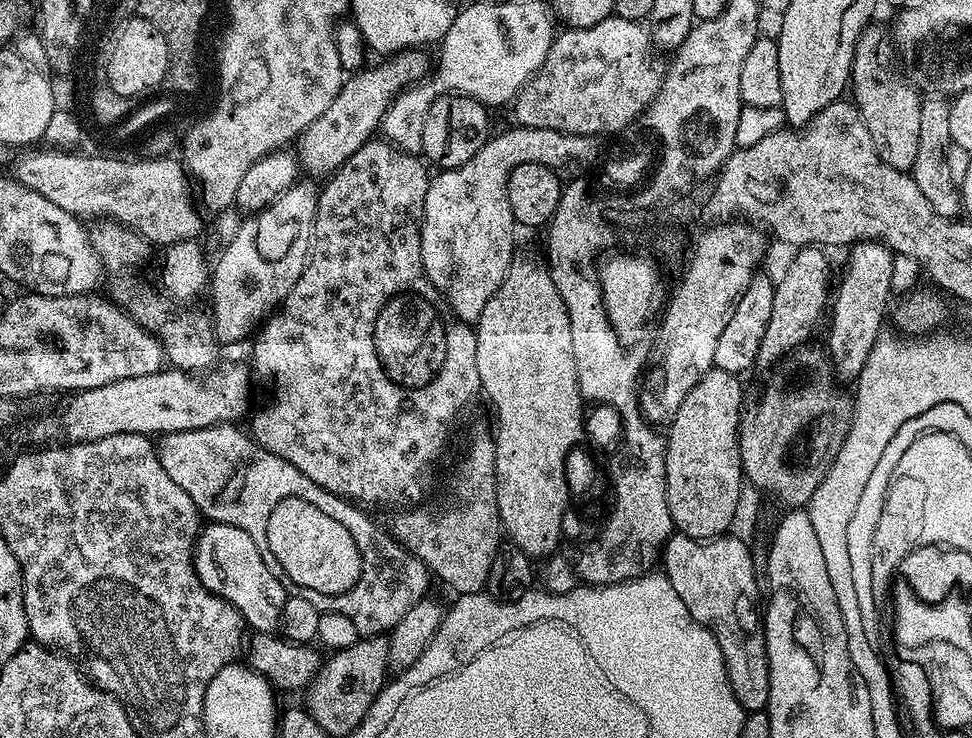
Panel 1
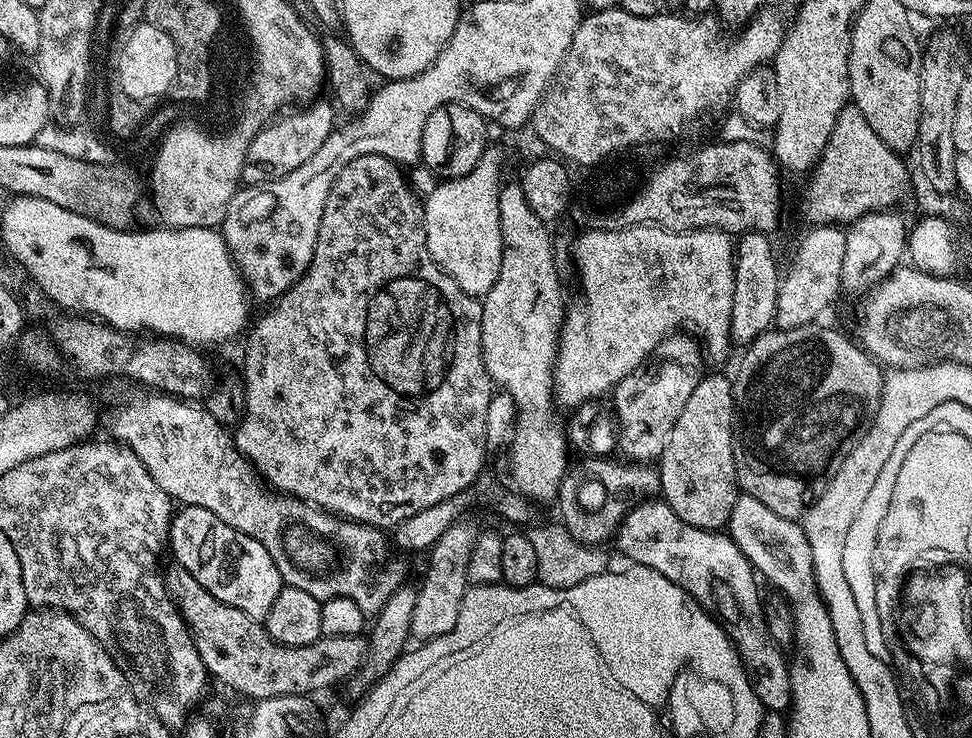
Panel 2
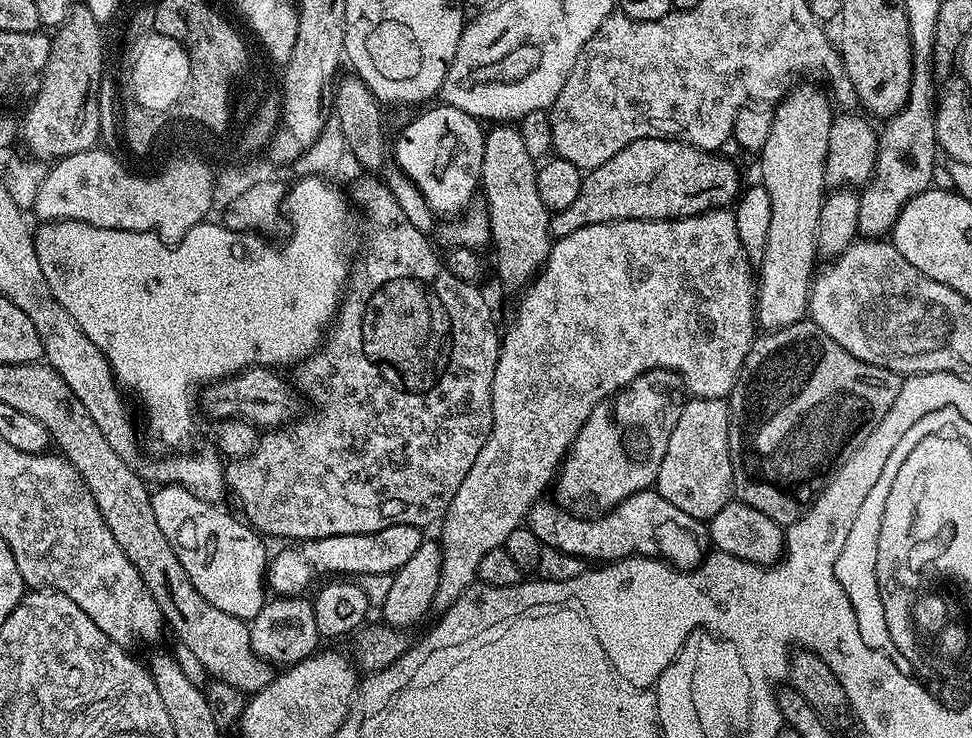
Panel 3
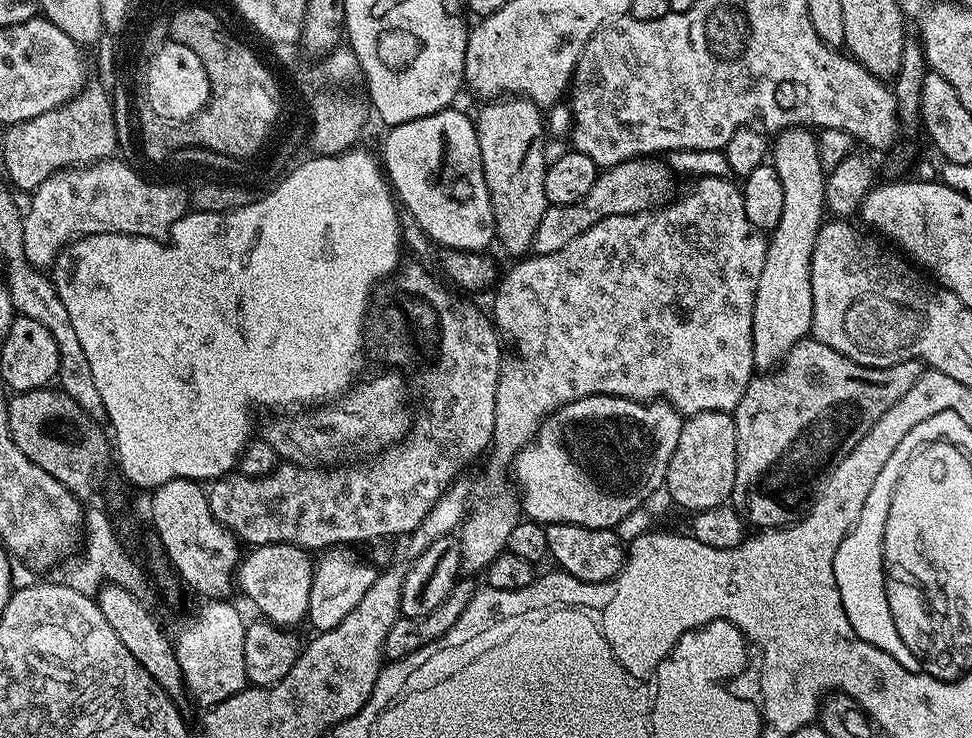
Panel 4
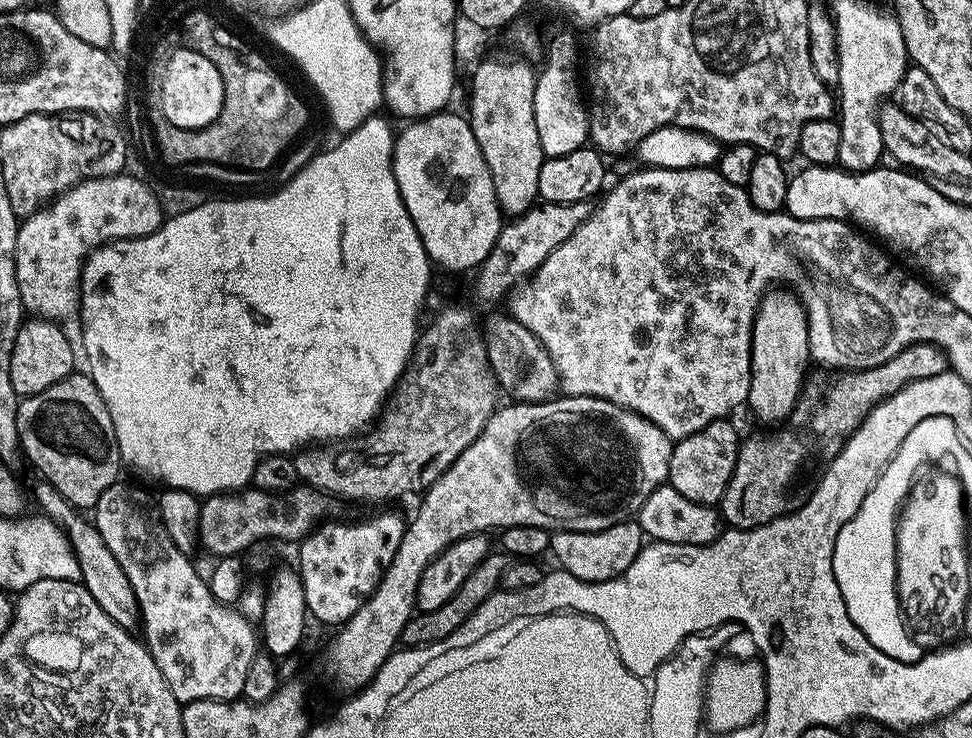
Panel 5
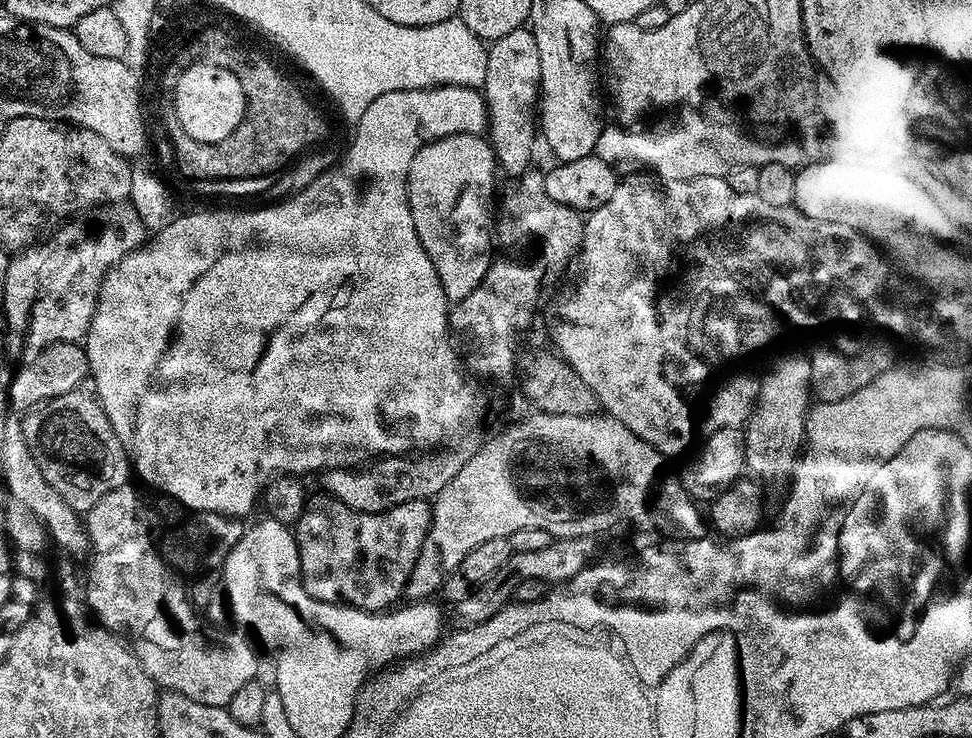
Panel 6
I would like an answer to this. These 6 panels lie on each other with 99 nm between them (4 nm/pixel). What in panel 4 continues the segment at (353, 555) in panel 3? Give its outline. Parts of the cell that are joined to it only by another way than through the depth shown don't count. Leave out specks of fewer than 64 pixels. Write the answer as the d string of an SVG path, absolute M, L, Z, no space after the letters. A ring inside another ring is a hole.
M290 543L261 544L241 559L236 571L237 589L261 611L265 619L280 627L294 628L307 617L310 585L315 568L311 553Z

